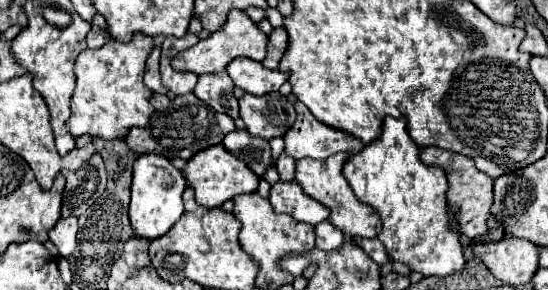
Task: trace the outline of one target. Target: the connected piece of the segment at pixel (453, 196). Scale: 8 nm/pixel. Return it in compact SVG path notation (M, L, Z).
M435 146L429 148L421 148L421 160L425 164L431 166L439 166L447 172L449 178L449 190L447 190L447 198L451 206L461 208L457 222L459 222L459 230L469 236L471 240L481 238L487 234L487 220L491 216L491 204L493 204L493 178L485 176L485 172L477 170L473 160L469 160L469 156L457 156L455 152L449 150L441 150Z

